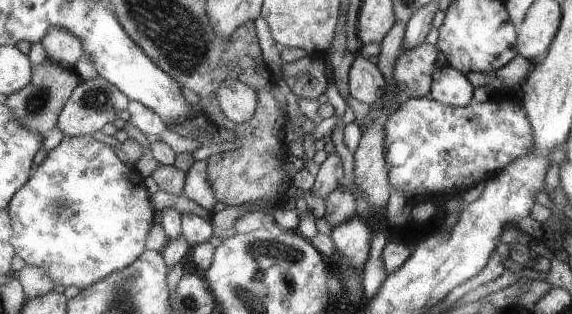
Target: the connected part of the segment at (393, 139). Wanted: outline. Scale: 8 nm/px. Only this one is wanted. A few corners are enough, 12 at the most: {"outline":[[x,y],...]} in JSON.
{"outline":[[404,98],[391,185],[442,202],[535,146],[524,102]]}

